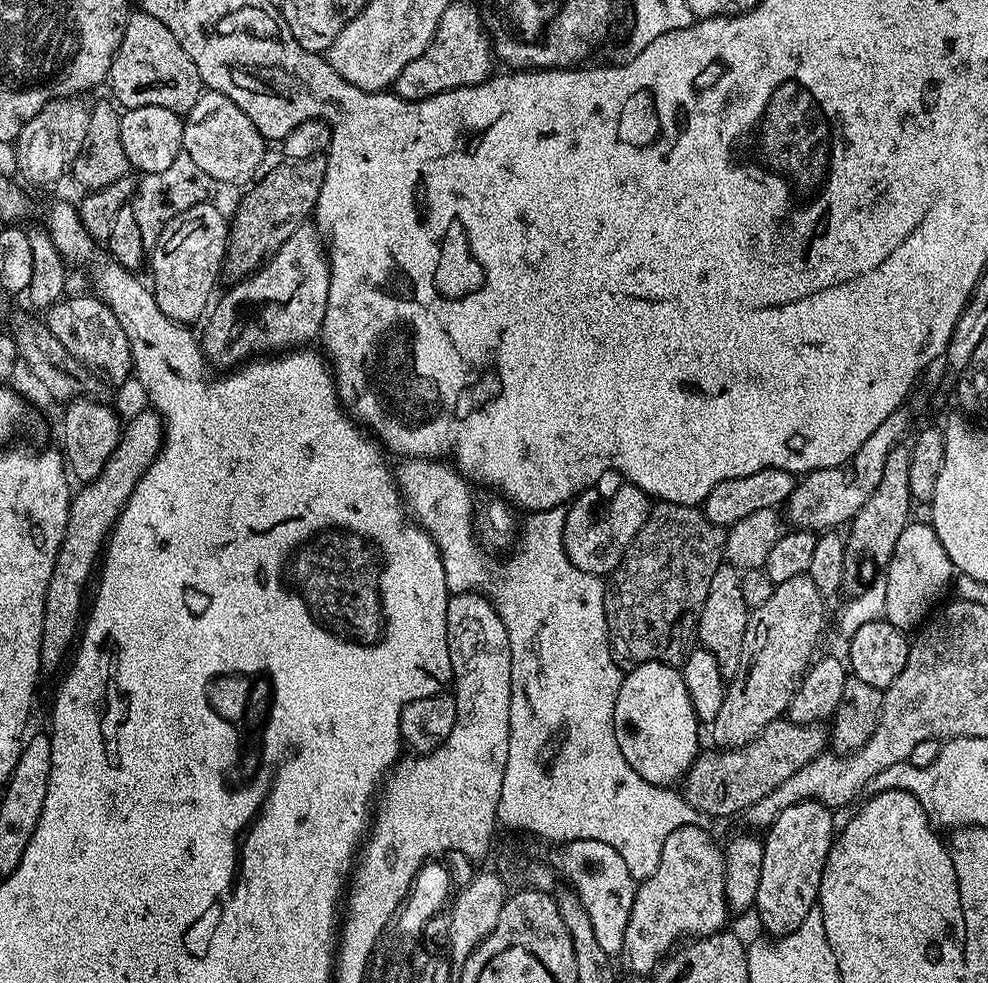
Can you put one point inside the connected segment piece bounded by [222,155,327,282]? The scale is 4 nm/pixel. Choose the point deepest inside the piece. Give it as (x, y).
(279, 201)

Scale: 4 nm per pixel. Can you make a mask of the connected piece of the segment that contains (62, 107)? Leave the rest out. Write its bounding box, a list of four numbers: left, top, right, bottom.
[14,96,90,184]

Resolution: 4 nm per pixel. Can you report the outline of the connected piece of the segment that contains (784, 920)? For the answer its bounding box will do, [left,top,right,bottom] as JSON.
[754,800,834,938]

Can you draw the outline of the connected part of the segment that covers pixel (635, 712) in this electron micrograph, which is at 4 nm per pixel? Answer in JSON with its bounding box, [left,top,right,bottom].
[614,662,702,786]

